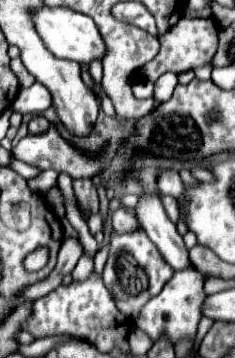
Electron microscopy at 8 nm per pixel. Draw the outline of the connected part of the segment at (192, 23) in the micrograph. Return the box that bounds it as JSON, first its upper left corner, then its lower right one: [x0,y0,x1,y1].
[135,18,217,82]

